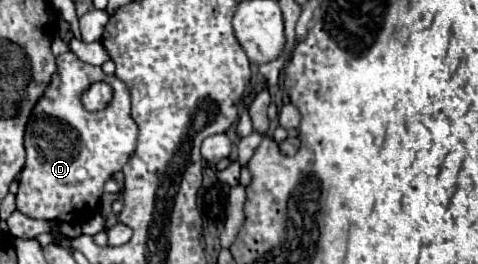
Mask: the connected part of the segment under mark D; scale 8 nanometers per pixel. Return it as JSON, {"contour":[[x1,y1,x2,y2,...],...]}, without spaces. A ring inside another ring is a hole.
{"contour":[[62,53,56,57,56,73,52,75,42,99,34,105,26,133,24,133,24,147,26,147,26,167,20,175,20,189,16,195,16,205,22,213,32,219,56,219,56,221,72,221,78,213,92,213,96,211,98,199,102,197,104,183,116,173,122,171,132,149,136,147,136,123,130,119,130,95,126,85,116,79,114,75,104,75,100,67,88,65,80,61,74,53],[104,81,110,87,116,87,116,93,108,107,102,111,88,111,82,105,82,93,94,83]]}

